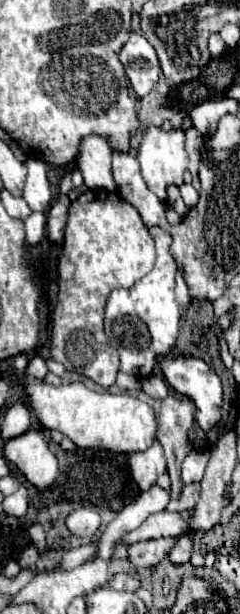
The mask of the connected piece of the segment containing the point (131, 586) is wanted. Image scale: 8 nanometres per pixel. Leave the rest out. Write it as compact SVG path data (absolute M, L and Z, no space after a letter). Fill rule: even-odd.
M115 574L115 576L111 578L111 582L109 582L107 586L111 586L113 590L125 590L125 592L135 592L135 590L137 590L137 588L141 586L141 582L139 582L139 578L131 576L131 574Z

